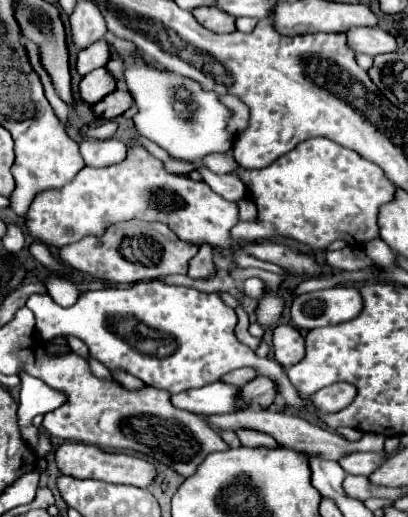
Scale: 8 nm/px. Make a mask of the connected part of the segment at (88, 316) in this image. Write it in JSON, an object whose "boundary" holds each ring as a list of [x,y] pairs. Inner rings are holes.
{"boundary":[[[154,280],[140,282],[132,288],[102,288],[86,292],[68,308],[58,306],[48,294],[32,294],[26,306],[36,316],[36,332],[42,340],[48,342],[60,334],[76,336],[106,368],[122,368],[144,384],[164,388],[170,394],[218,382],[224,374],[248,366],[254,368],[258,376],[272,378],[278,388],[278,398],[286,406],[304,412],[310,412],[308,408],[312,408],[316,412],[310,414],[318,420],[324,414],[334,414],[346,408],[356,398],[356,388],[348,382],[326,386],[312,394],[312,398],[298,394],[276,360],[258,358],[252,348],[236,340],[236,312],[228,308],[218,294],[206,294],[194,288],[170,286]]]}

